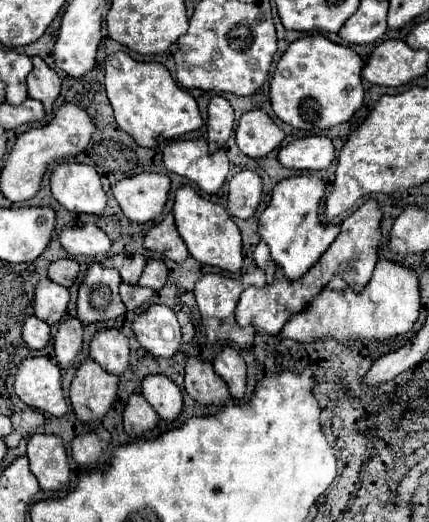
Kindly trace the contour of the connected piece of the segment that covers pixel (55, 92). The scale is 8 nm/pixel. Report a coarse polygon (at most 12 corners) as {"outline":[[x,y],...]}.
{"outline":[[39,56],[27,76],[29,96],[49,114],[61,80]]}

